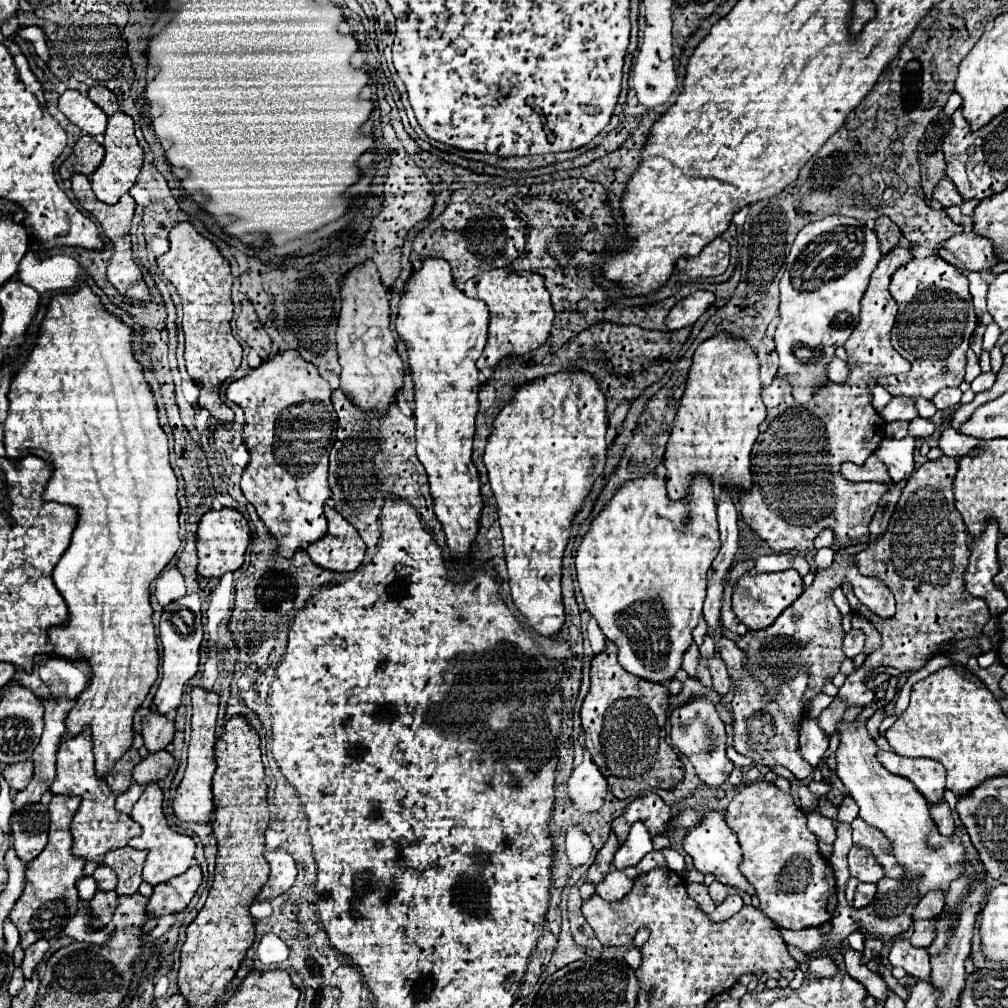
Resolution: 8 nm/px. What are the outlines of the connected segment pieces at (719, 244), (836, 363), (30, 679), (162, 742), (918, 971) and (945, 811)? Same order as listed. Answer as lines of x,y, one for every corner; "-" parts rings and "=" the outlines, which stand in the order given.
715,238
711,244
707,244
699,256
687,258
687,276
689,278
707,278
707,276
719,276
729,266
729,242
723,238
=
835,356
835,358
829,362
829,366
827,366
827,376
829,376
833,382
845,380
845,378
847,378
847,366
845,366
845,362
=
43,655
44,658
40,661
40,663
35,663
34,669
31,673
26,673
21,668
17,667
15,671
15,678
21,682
21,684
25,684
25,686
29,686
29,688
33,688
35,692
37,692
37,688
41,688
41,684
43,684
40,676
39,676
39,666
43,664
43,662
48,658
46,655
=
151,710
145,716
141,734
143,734
143,740
145,740
147,750
149,752
157,752
157,750
163,750
173,740
175,726
173,726
173,722
167,716
=
897,936
889,950
889,964
905,968
905,972
915,978
929,980
931,974
929,960
931,960
929,952
925,948
915,948
905,936
=
935,802
931,804
931,818
937,824
939,832
945,836
953,834
953,816
951,816
951,808
947,802

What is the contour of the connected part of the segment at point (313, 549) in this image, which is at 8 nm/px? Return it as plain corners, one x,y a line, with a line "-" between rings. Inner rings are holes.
325,506
325,516
329,520
327,534
307,546
311,560
327,570
351,572
359,568
365,554
365,542
357,530
331,506

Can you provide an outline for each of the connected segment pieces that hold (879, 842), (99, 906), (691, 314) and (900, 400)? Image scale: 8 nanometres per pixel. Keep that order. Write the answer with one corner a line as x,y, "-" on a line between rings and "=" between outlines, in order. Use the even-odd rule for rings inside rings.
855,818
851,822
851,828
853,828
853,844
869,848
873,852
875,860
883,866
887,878
901,878
903,876
903,868
897,864
893,852
889,850
889,840
877,828
871,828
861,818
=
97,890
89,904
91,904
93,916
95,916
95,924
101,924
101,926
93,926
93,928
103,928
109,924
111,916
113,916
113,906
117,906
117,894
=
699,290
699,292
691,294
691,296
683,298
681,302
677,302
677,304
669,310
669,314
667,314
667,318
665,318
665,326
667,326
669,330
679,330
679,328
691,326
691,324
695,324
695,320
697,320
713,302
715,302
713,292
703,292
703,290
=
895,396
895,398
891,398
891,402
879,414
885,418
885,422
893,422
893,420
911,422
913,418
917,418
915,400
913,398
905,398
905,396

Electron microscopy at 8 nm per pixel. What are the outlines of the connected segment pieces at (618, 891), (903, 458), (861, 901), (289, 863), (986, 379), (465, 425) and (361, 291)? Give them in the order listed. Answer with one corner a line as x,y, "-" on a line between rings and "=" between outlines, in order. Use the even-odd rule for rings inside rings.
633,866
623,870
611,868
609,874
599,884
595,884
595,892
605,900
621,900
621,896
629,892
629,886
633,886
635,876
637,872
=
905,436
901,440
883,438
879,448
875,450
875,456
879,460
883,460
893,482
899,482
899,480
907,478
915,468
913,450
915,450
915,440
911,436
=
859,882
859,886
857,886
857,892
855,892
853,906
855,906
855,908
863,908
863,906
867,906
867,904
869,904
873,898
875,898
875,884
=
283,848
265,850
265,860
271,866
271,874
269,874
269,880
265,882
265,886
261,888
261,892
257,894
257,900
271,900
271,898
287,892
293,886
295,876
297,876
295,862
287,850
283,850
=
983,372
971,382
971,388
973,392
983,392
983,390
989,390
993,382
995,382
995,372
=
425,258
421,260
421,268
415,270
405,282
405,292
399,300
399,314
395,320
395,328
399,338
407,346
409,354
409,370
415,384
415,422
417,422
417,458
425,466
429,476
435,516
441,522
447,546
455,556
467,556
469,546
477,534
477,522
483,508
481,492
479,492
479,474
471,462
471,446
475,434
475,414
477,414
477,392
479,392
479,370
475,362
479,360
485,342
487,342
487,324
489,312
485,302
467,298
453,280
453,272
447,260
443,258
=
365,260
363,264
357,264
353,270
349,270
341,284
341,314
337,322
337,352
339,352
339,364
341,364
341,388
361,410
387,410
387,404
395,400
395,394
403,386
403,362
395,350
395,338
389,328
389,298
387,290
381,284
379,272
373,264
373,260

